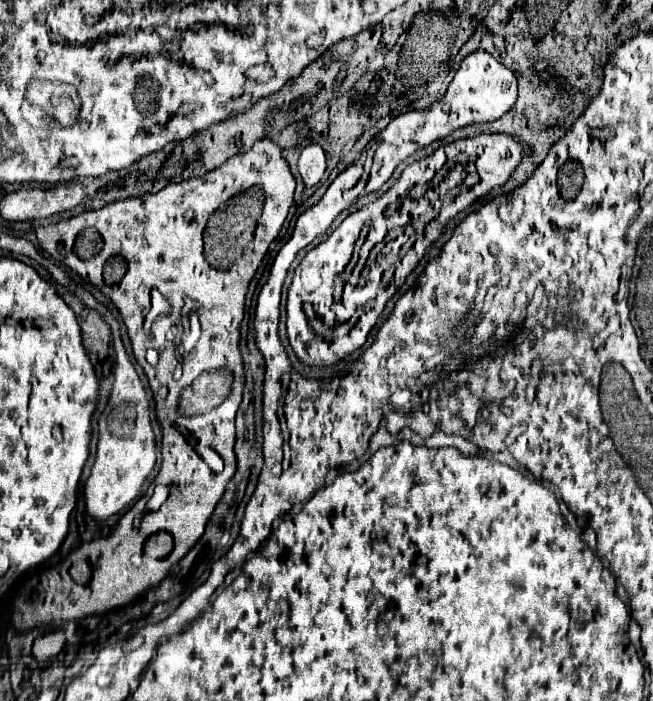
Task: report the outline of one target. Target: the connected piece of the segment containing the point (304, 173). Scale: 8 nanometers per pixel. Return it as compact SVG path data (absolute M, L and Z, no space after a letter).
M307 145L299 157L299 173L307 187L313 187L321 181L327 169L325 151L319 145Z

